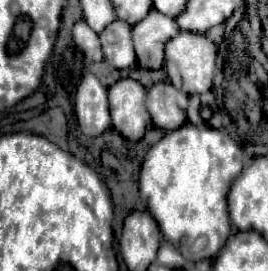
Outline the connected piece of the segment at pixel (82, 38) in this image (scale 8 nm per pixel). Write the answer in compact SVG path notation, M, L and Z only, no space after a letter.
M85 20L75 22L73 26L73 40L75 44L83 50L83 54L95 62L103 60L103 52L101 52L101 44L99 44L99 36L85 24Z

